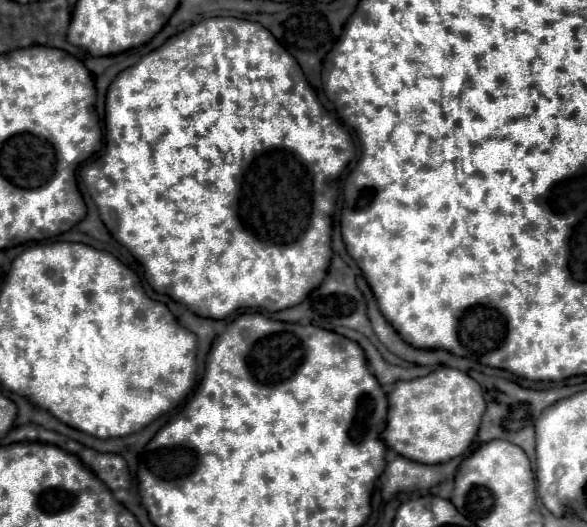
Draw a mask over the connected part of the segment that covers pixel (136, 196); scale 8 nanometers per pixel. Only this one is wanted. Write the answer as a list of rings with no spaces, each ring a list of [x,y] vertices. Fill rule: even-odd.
[[[231,16],[207,18],[173,36],[161,48],[141,58],[141,62],[123,70],[111,82],[105,100],[105,153],[98,160],[82,167],[81,178],[85,186],[89,186],[87,190],[95,200],[101,220],[109,228],[111,236],[127,246],[129,252],[143,264],[145,278],[153,290],[157,290],[159,294],[169,294],[175,300],[183,302],[197,316],[213,320],[223,320],[239,308],[265,308],[269,312],[279,312],[301,304],[307,294],[323,282],[333,256],[329,224],[325,220],[317,220],[315,224],[311,222],[317,200],[315,182],[325,182],[331,176],[339,176],[353,158],[355,146],[351,138],[341,132],[341,123],[335,122],[335,118],[327,114],[330,113],[317,100],[317,94],[309,86],[297,60],[293,60],[293,56],[287,54],[283,46],[279,46],[279,42],[265,26]]]

